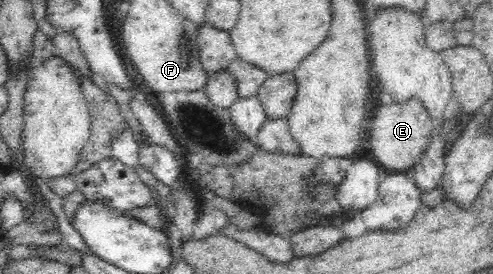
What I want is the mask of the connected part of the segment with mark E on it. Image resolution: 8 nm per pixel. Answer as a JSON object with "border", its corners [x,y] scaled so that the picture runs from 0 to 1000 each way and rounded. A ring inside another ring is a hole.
{"border":[[[828,354],[828,365],[811,369],[807,380],[787,383],[773,369],[751,423],[744,485],[755,555],[753,580],[769,609],[795,628],[828,624],[842,606],[878,493],[880,438],[860,380],[844,354]]]}

